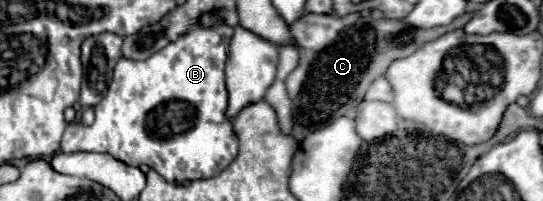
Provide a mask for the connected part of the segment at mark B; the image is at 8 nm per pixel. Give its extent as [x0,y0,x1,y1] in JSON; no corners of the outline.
[61,25,239,183]

